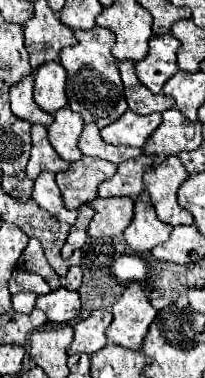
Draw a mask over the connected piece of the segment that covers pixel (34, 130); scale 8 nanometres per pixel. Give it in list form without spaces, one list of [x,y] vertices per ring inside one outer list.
[[[41,125],[31,127],[31,139],[33,139],[33,149],[31,149],[31,159],[27,163],[27,177],[37,179],[39,173],[51,171],[51,173],[61,173],[69,167],[67,161],[63,161],[55,149],[51,147],[47,139],[47,129]]]

